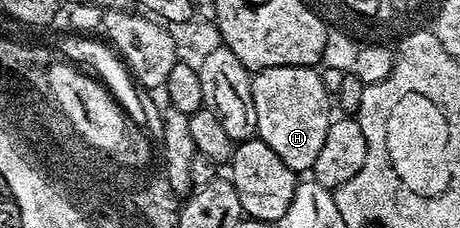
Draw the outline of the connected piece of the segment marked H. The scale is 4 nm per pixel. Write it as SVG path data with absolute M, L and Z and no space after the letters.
M277 66L276 68L261 68L251 76L252 96L254 109L257 112L257 136L264 140L289 166L292 172L302 174L310 173L317 162L317 154L321 154L321 145L325 143L325 134L329 130L333 113L332 97L325 90L325 82L321 82L319 72L314 67L298 68L297 66Z

